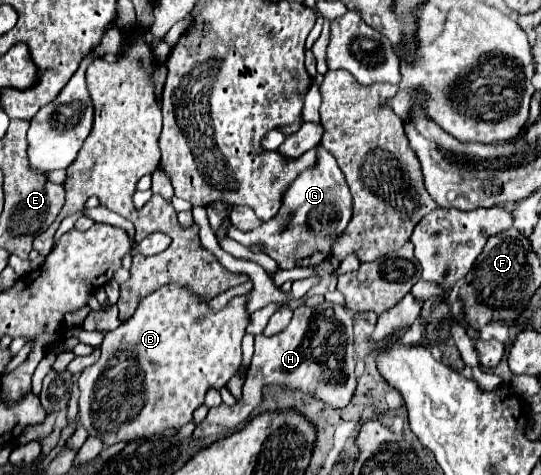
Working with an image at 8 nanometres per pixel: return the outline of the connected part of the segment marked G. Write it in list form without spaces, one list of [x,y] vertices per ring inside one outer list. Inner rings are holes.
[[[323,146],[317,148],[317,162],[313,168],[303,170],[293,184],[289,186],[287,194],[283,196],[281,212],[261,224],[253,232],[242,232],[229,224],[227,236],[244,246],[263,246],[263,252],[273,258],[279,270],[289,268],[307,268],[321,264],[331,254],[333,240],[347,228],[351,220],[351,194],[345,182],[343,172],[339,170],[331,152]],[[289,224],[285,230],[283,226]]]

